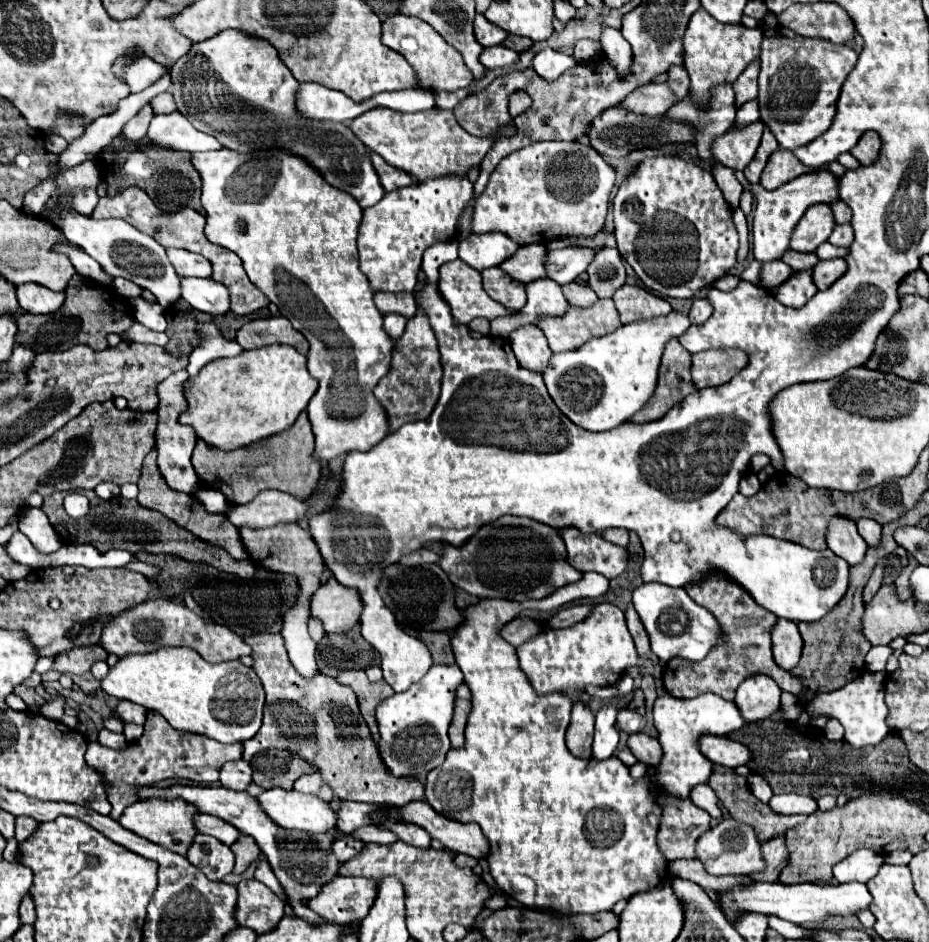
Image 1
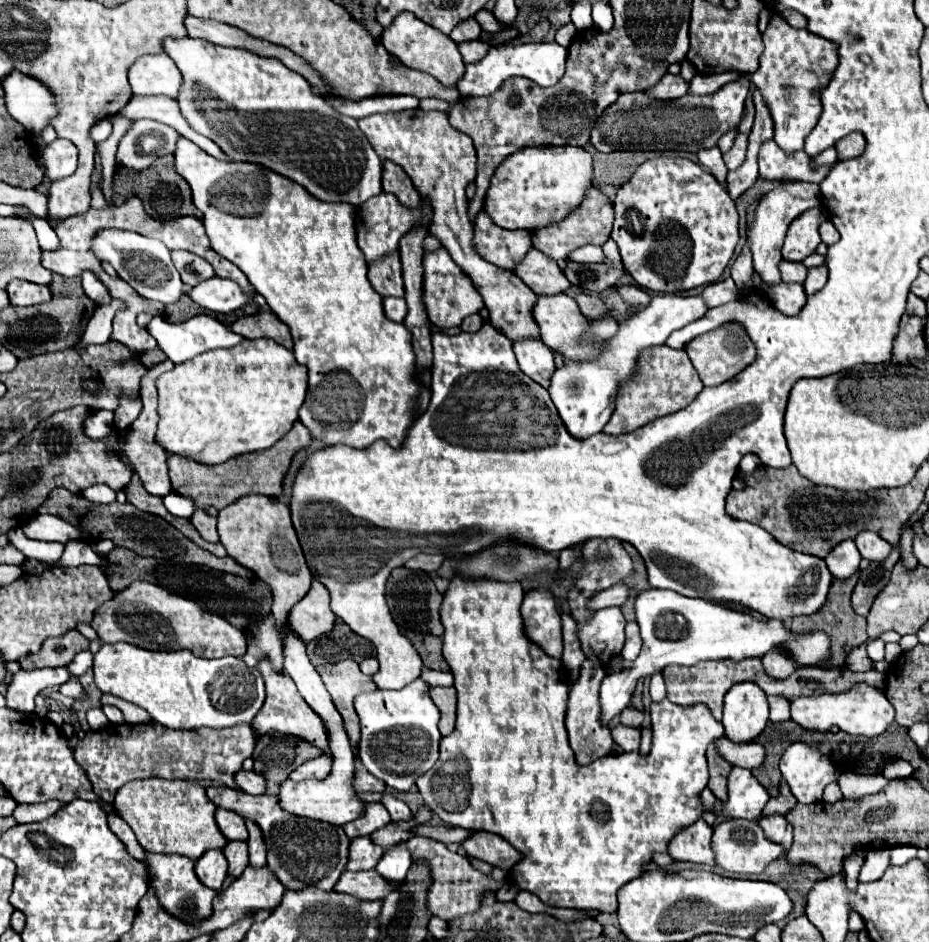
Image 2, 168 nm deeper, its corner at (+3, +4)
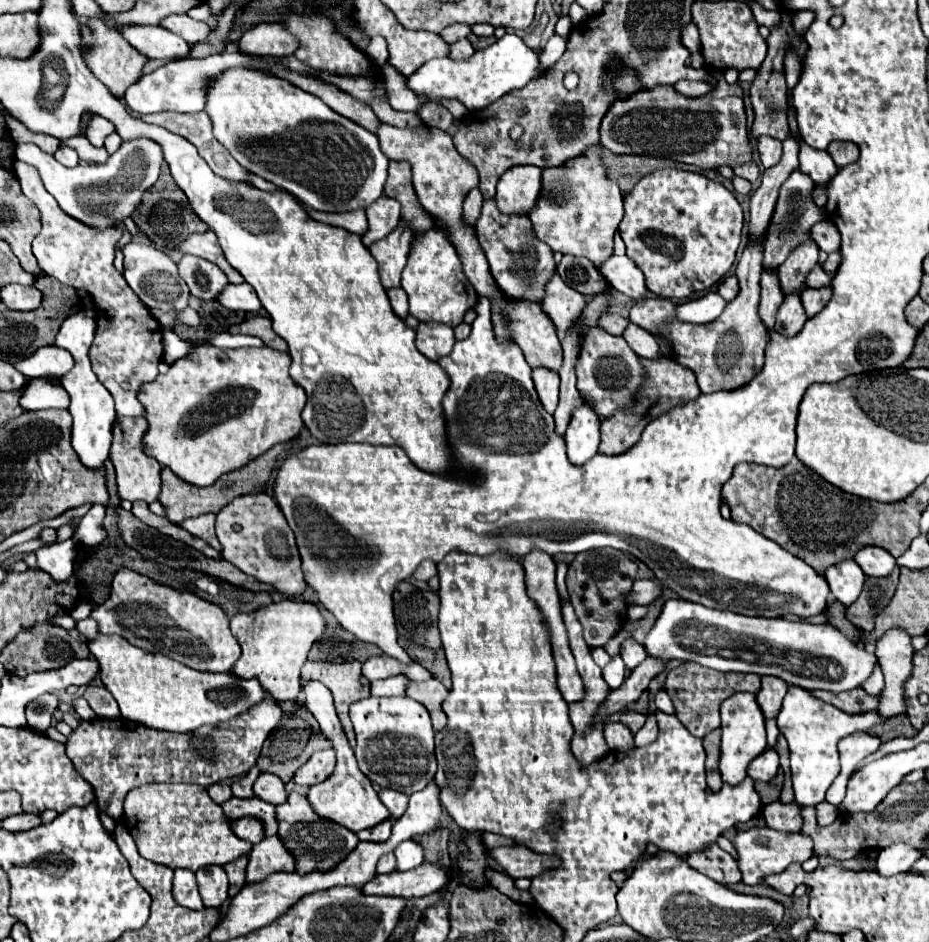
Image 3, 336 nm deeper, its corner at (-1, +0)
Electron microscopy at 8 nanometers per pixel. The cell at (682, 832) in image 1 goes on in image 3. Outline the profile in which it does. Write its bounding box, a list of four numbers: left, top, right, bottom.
[685,845,741,887]

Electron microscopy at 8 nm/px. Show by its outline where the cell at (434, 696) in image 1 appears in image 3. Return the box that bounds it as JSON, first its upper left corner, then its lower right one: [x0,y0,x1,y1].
[349,697,437,793]

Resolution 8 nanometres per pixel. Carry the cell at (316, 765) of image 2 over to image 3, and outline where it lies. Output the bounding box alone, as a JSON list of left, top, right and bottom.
[293,749,335,785]

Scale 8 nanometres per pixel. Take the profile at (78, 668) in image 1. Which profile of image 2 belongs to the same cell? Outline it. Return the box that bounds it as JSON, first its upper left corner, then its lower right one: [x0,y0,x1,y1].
[19,631,89,669]

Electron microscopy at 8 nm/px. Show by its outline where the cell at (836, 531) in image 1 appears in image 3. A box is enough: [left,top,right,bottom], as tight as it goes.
[825,561,865,607]

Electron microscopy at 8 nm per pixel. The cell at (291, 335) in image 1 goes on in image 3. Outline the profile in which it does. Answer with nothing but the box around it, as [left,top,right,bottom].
[229,315,287,351]

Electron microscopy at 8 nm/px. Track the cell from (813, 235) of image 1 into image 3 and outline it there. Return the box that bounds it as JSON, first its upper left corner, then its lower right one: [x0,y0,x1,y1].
[777,241,819,295]

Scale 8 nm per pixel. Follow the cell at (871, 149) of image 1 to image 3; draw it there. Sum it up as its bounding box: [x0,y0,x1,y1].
[827,141,859,169]

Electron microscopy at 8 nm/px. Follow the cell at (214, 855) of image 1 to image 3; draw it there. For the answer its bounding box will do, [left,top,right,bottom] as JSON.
[197,865,227,909]

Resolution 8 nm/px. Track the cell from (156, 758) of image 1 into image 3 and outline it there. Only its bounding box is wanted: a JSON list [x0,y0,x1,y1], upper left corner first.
[65,697,283,819]

